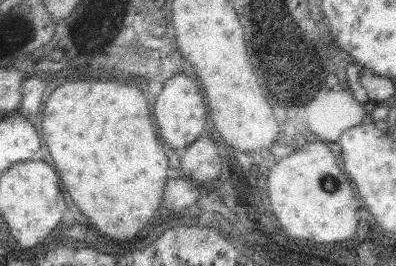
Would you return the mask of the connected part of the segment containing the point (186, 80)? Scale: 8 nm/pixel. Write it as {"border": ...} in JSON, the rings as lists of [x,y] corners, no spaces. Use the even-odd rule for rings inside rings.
{"border":[[[176,75],[166,81],[162,93],[156,97],[156,103],[152,107],[154,121],[158,125],[160,139],[168,143],[172,149],[182,149],[192,144],[198,136],[205,133],[205,125],[208,118],[208,109],[205,99],[200,93],[200,86],[186,75]]]}

